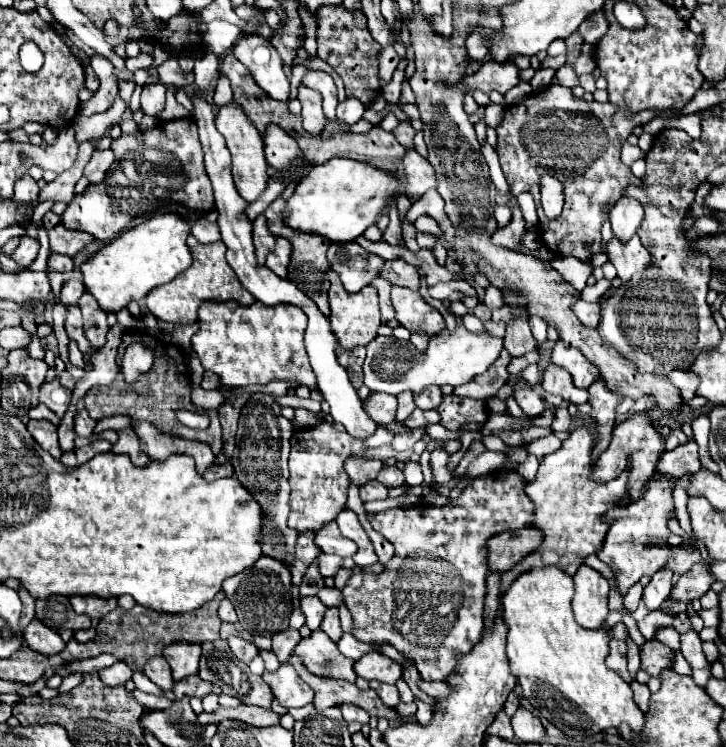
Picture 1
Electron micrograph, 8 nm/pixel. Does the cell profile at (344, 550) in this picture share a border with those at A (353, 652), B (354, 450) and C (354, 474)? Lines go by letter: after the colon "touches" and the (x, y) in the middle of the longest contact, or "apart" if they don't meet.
A: apart
B: touches (324, 525)
C: apart

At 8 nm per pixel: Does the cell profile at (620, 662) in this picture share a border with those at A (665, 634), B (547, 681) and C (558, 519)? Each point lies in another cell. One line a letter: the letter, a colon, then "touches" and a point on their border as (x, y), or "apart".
A: apart
B: touches (610, 668)
C: apart

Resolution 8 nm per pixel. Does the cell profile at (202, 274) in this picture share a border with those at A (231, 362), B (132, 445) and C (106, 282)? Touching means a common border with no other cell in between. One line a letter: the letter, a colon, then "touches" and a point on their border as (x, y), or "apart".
A: touches (223, 301)
B: apart
C: touches (177, 274)

